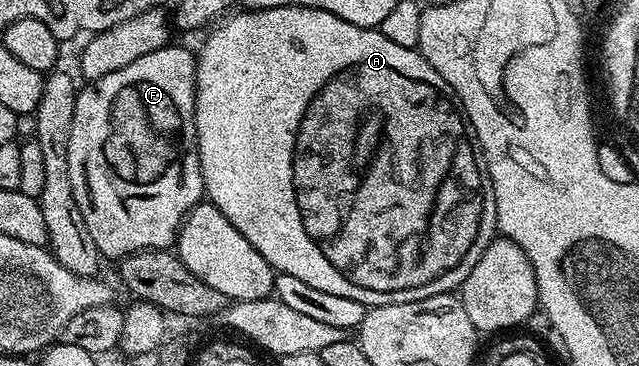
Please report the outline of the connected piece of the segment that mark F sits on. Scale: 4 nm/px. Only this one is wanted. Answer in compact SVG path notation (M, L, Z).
M169 45L162 49L154 49L154 53L146 53L146 57L138 57L138 61L130 61L130 65L122 65L122 69L114 69L114 73L106 73L106 77L89 82L76 92L74 105L74 125L70 125L70 189L74 189L74 201L78 201L78 209L82 209L82 221L94 237L94 245L101 256L108 255L113 261L119 261L135 251L162 251L175 244L180 225L188 212L205 198L204 178L200 168L200 158L196 148L196 55L184 47Z

